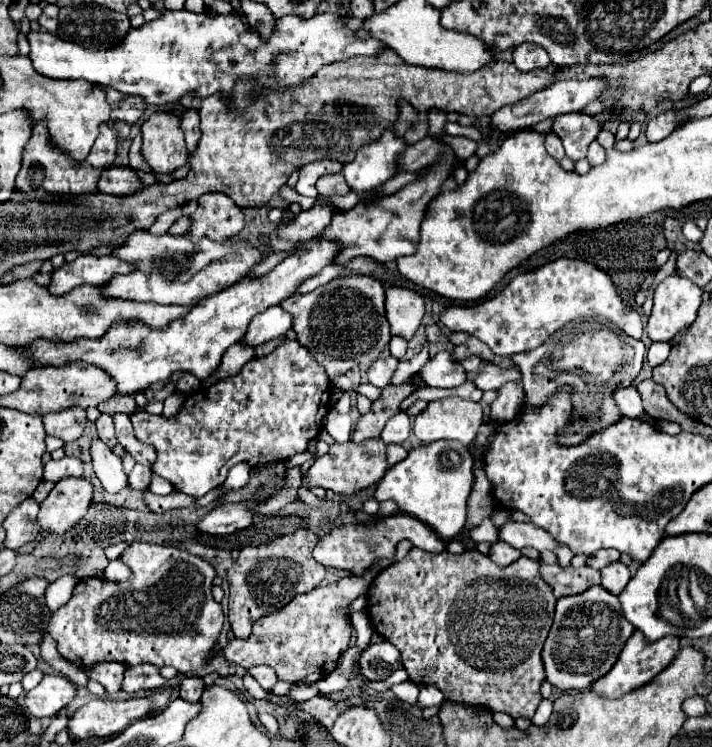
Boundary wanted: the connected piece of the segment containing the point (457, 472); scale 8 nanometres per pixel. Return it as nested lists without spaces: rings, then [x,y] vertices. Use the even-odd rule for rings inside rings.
[[[438,440],[408,452],[406,460],[388,468],[378,482],[376,500],[394,500],[400,512],[428,524],[442,540],[452,540],[466,524],[468,496],[474,484],[474,456],[456,440]]]

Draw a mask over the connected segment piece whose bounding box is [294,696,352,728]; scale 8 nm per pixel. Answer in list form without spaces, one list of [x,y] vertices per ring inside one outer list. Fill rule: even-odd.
[[[314,696],[306,702],[296,702],[296,710],[304,710],[308,714],[312,714],[312,718],[316,718],[324,728],[330,728],[334,724],[334,720],[352,704],[352,700],[332,700],[326,696]]]

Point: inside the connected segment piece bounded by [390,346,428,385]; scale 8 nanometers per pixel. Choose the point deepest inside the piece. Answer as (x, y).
(406, 368)

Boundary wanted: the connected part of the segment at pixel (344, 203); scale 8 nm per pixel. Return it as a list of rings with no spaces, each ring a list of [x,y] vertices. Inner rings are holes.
[[[350,190],[346,196],[332,196],[332,198],[324,198],[324,196],[318,196],[318,200],[328,200],[330,204],[334,204],[338,210],[350,210],[350,208],[354,208],[360,200],[358,200],[358,192],[354,192],[354,190]]]

